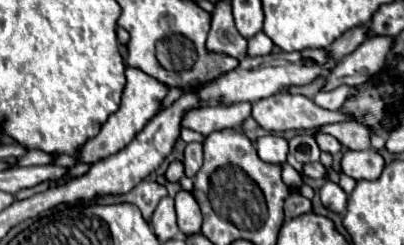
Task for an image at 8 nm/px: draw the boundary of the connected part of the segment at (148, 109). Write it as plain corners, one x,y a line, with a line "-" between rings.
127,67
125,69
125,77
127,77
127,85
125,85
125,91
123,91
123,99
121,99
121,107
117,113
113,113
105,125
101,127
101,133
93,139
89,139
81,153
79,153
79,161
85,161
85,163
95,163
99,159
105,159
117,151
121,151
133,137
137,131
143,129
143,125
153,119
159,111
159,103
161,99
167,95
167,87
163,87
159,81
151,79
149,75
145,75
143,71
139,69
133,69
133,67

